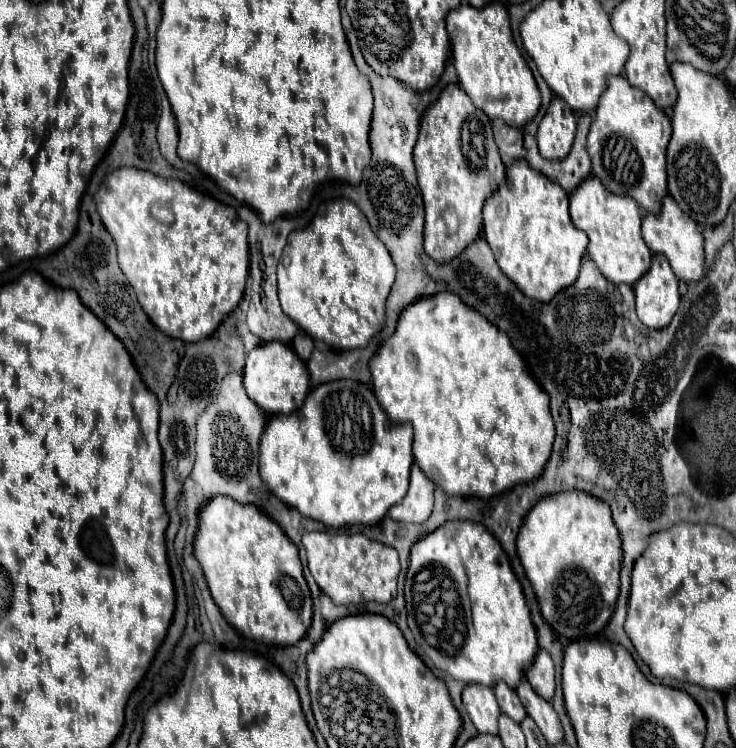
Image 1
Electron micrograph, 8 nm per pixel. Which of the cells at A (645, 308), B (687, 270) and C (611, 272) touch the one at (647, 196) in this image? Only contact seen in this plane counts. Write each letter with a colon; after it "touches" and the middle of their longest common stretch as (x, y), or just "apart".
A: apart
B: touches (659, 209)
C: touches (617, 193)

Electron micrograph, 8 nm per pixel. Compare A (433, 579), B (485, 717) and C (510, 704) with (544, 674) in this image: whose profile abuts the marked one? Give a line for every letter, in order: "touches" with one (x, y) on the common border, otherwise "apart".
A: touches (530, 662)
B: apart
C: apart

